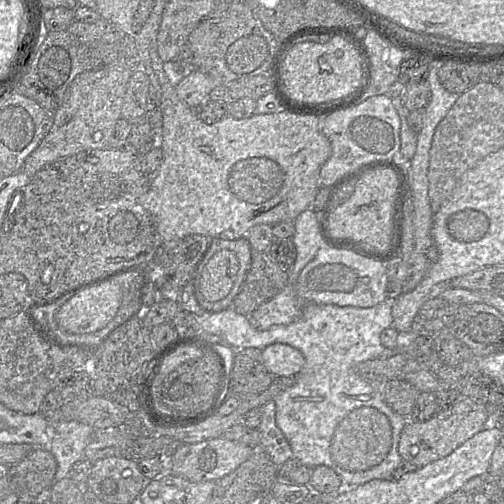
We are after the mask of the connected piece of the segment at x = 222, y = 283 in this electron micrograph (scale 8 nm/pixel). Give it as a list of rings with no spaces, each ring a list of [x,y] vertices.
[[[231,250],[216,252],[196,270],[195,296],[207,312],[232,307],[233,300],[241,289],[235,285],[238,270],[238,258]]]

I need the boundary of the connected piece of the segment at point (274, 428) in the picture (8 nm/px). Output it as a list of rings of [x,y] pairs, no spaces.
[[[273,399],[262,406],[262,420],[257,430],[260,448],[277,467],[293,458],[290,444],[276,424],[276,404]]]

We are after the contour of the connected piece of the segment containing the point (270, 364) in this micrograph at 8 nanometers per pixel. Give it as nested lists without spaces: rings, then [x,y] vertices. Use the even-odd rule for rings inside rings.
[[[273,343],[262,350],[266,368],[275,376],[295,376],[305,366],[305,357],[286,343]]]

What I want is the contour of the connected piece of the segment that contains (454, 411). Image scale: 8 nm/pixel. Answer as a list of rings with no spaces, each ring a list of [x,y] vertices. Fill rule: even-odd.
[[[461,397],[450,408],[439,411],[425,422],[408,420],[400,434],[398,452],[404,461],[418,468],[423,467],[448,456],[476,433],[484,430],[488,415],[488,411],[479,401]]]

